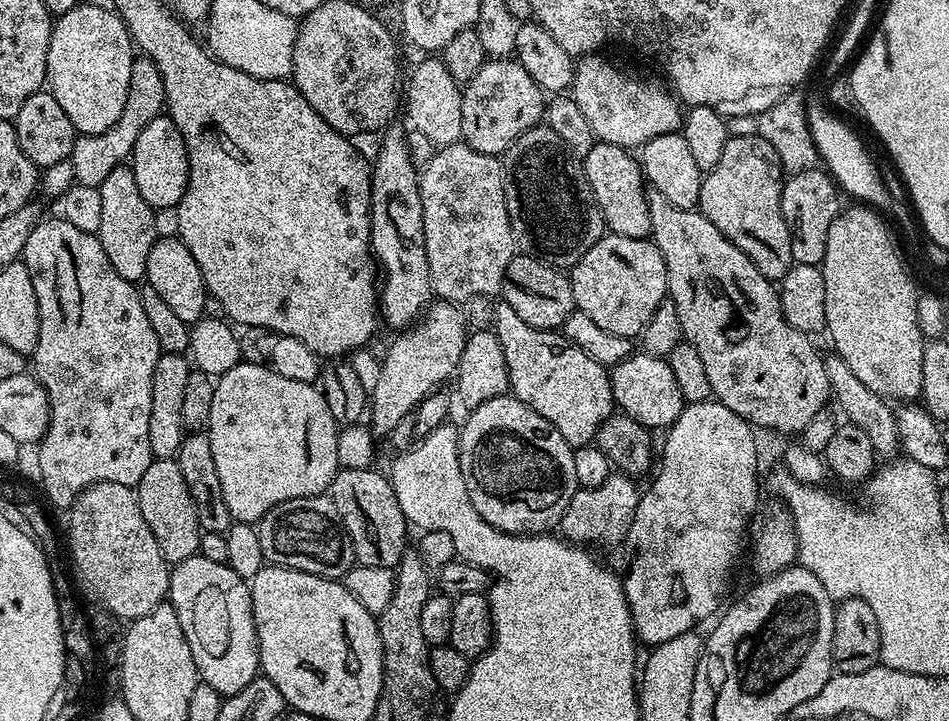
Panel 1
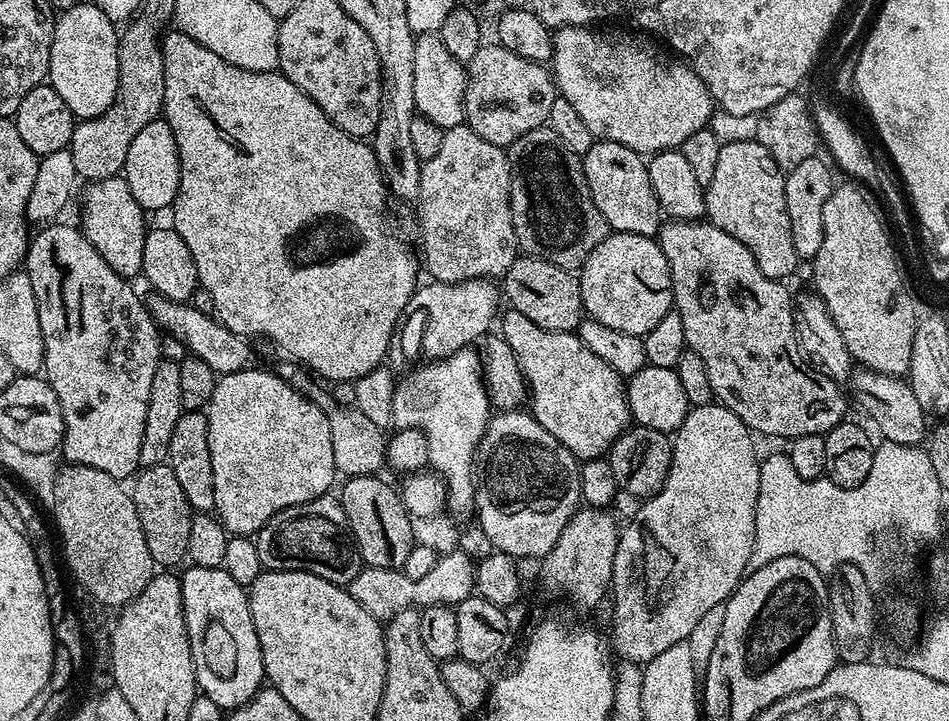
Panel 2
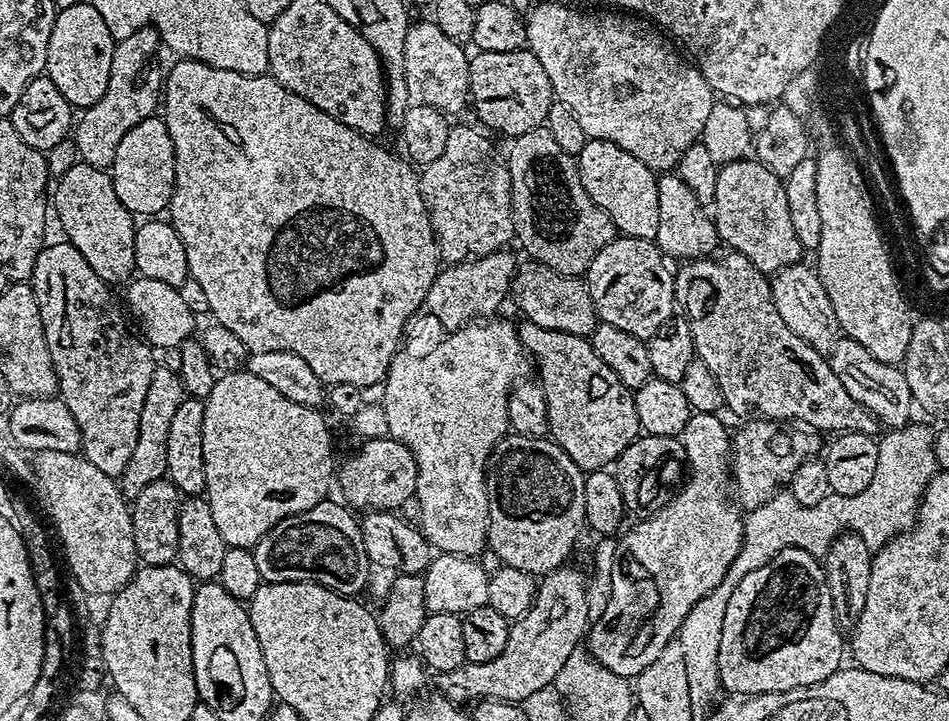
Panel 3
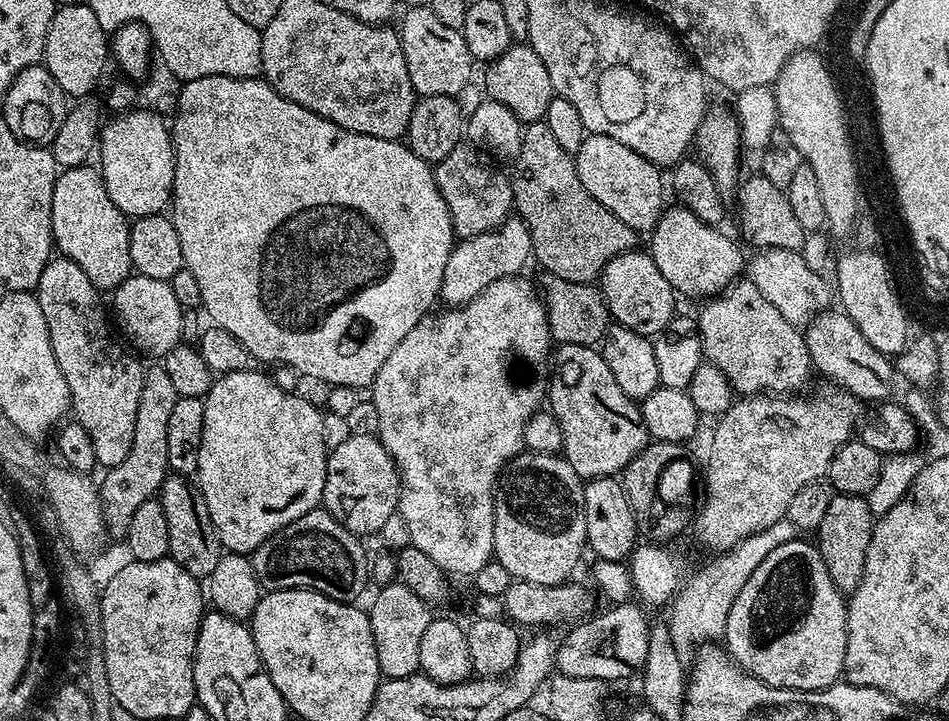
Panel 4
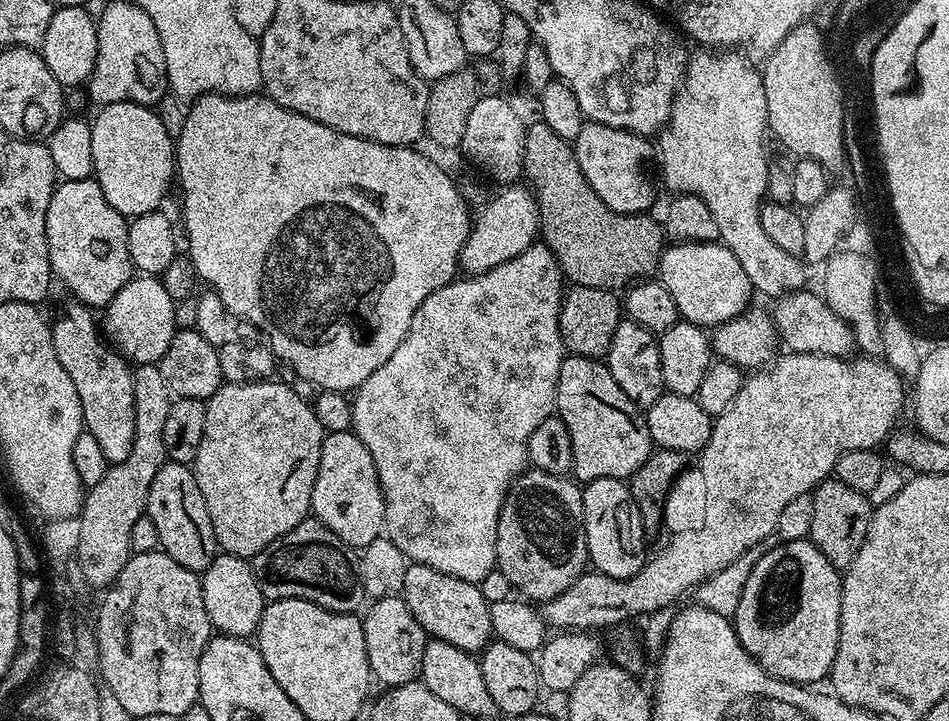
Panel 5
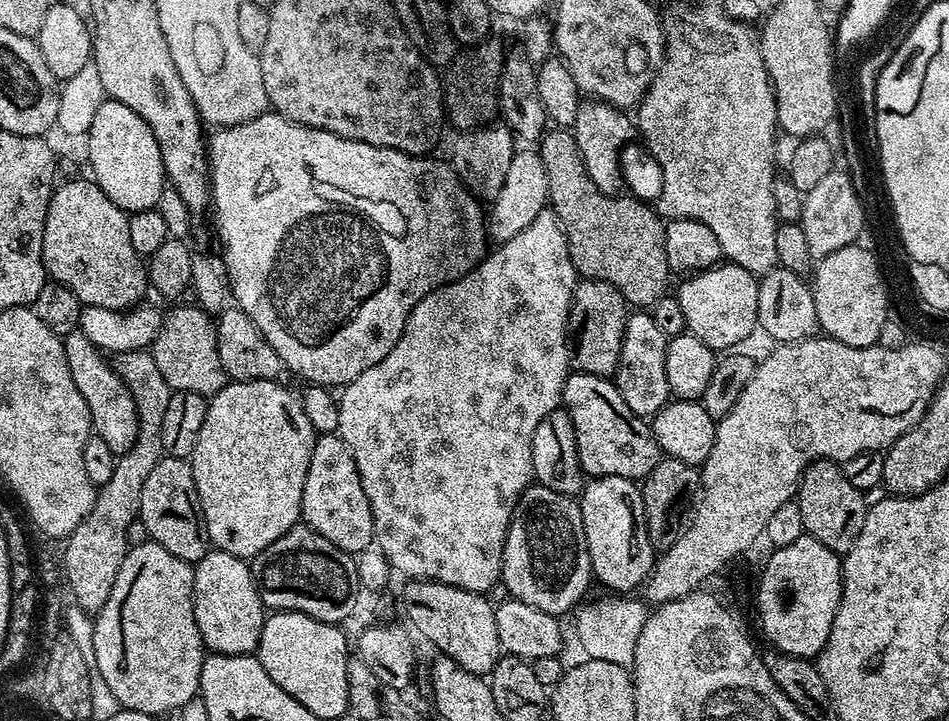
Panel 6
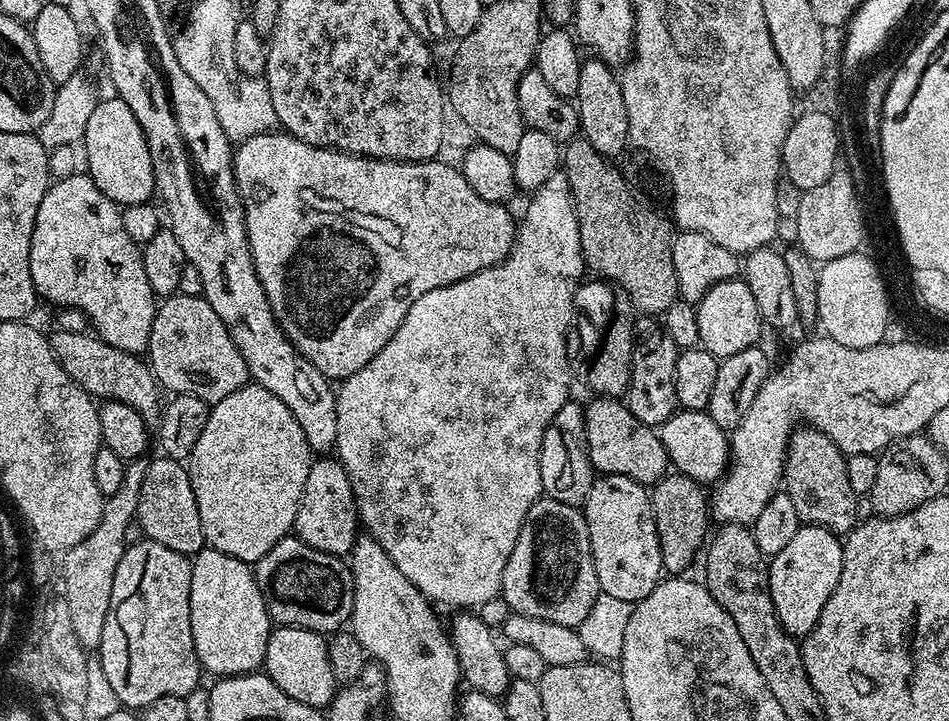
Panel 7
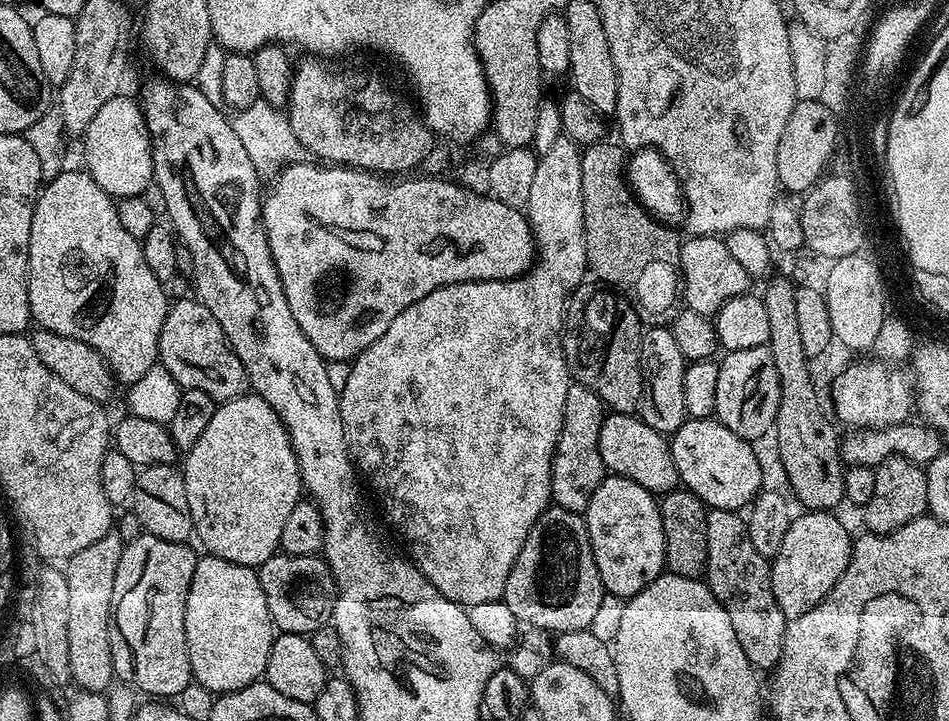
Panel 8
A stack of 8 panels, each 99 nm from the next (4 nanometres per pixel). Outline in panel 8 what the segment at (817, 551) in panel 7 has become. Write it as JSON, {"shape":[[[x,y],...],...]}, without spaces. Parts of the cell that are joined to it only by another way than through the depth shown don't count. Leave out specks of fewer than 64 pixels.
{"shape":[[[832,510],[801,511],[793,519],[790,530],[786,530],[786,539],[771,561],[774,598],[788,620],[798,618],[818,606],[852,561],[853,533],[848,533],[847,526],[836,515]]]}

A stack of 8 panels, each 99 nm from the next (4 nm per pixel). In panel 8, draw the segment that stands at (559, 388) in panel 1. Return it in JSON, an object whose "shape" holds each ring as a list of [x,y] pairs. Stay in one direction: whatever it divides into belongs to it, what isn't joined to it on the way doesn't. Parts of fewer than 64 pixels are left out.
{"shape":[[[612,412],[605,415],[598,438],[605,469],[613,476],[625,476],[653,494],[677,491],[680,484],[678,466],[674,466],[672,445],[665,433],[654,430],[642,422],[639,415]]]}

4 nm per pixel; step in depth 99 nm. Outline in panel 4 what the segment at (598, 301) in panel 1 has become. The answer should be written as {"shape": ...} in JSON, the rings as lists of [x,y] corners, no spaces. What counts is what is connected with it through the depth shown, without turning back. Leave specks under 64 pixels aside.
{"shape":[[[633,250],[618,254],[604,267],[600,274],[598,287],[604,296],[609,317],[615,323],[626,326],[638,334],[655,338],[658,333],[677,315],[677,293],[673,292],[670,282],[662,278],[662,270],[654,266],[654,258],[647,251]]]}

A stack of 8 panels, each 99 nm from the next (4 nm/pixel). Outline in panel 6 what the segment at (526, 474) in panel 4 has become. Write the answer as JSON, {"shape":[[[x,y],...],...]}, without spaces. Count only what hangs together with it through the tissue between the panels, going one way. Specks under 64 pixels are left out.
{"shape":[[[533,483],[524,491],[512,512],[500,575],[509,588],[511,599],[526,602],[527,605],[557,618],[563,617],[563,612],[570,611],[587,594],[588,583],[593,583],[594,580],[579,499],[558,494],[538,483]]]}

